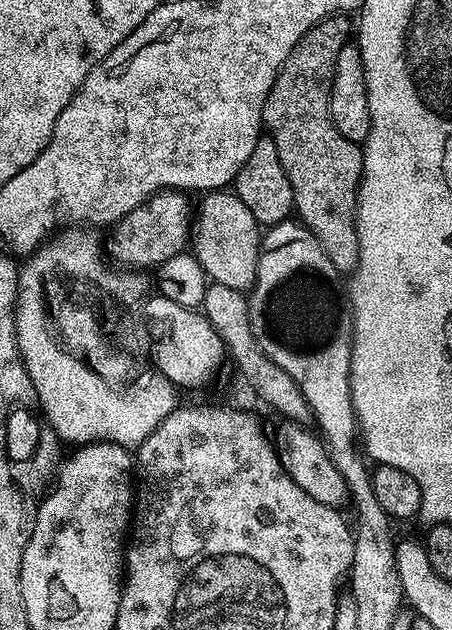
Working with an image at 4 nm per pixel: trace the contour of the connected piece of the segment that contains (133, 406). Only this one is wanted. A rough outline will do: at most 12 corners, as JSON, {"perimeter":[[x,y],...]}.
{"perimeter":[[31,277],[16,347],[61,443],[139,447],[177,409],[158,372],[120,394],[48,331]]}

